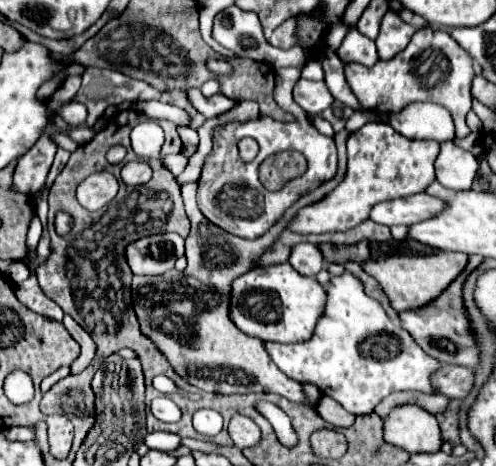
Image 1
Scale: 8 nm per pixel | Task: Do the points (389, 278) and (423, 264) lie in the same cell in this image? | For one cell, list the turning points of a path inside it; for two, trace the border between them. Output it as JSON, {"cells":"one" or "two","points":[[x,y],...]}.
{"cells":"one","points":[[412,285]]}

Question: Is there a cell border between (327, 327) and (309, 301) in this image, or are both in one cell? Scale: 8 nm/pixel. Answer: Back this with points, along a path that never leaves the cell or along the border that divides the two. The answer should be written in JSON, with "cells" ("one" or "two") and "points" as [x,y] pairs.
{"cells":"two","points":[[265,342],[295,344],[304,343],[311,339],[315,332],[315,327],[324,313],[327,302],[326,288]]}

